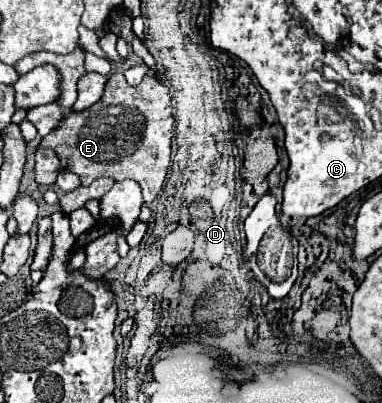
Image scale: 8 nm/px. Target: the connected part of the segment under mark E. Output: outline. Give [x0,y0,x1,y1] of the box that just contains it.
[39,73,171,205]

